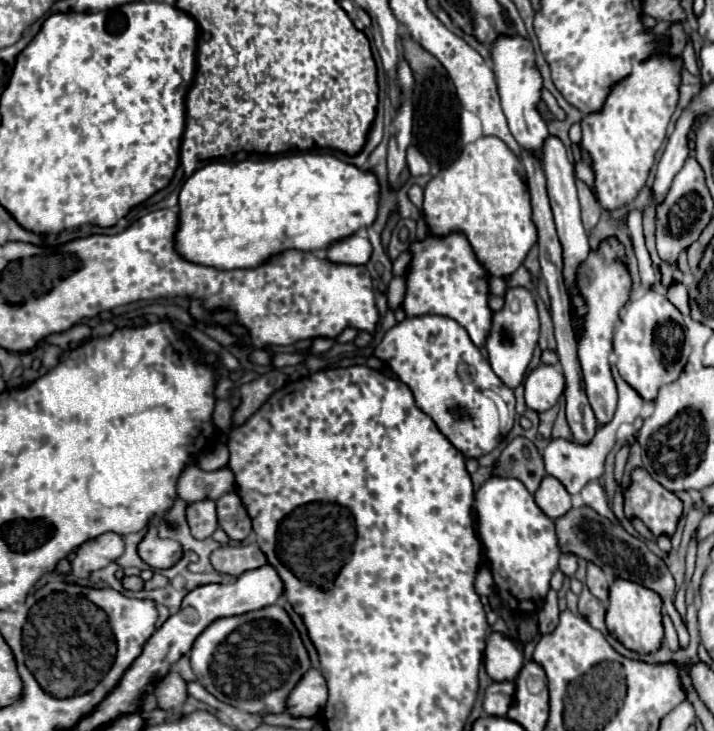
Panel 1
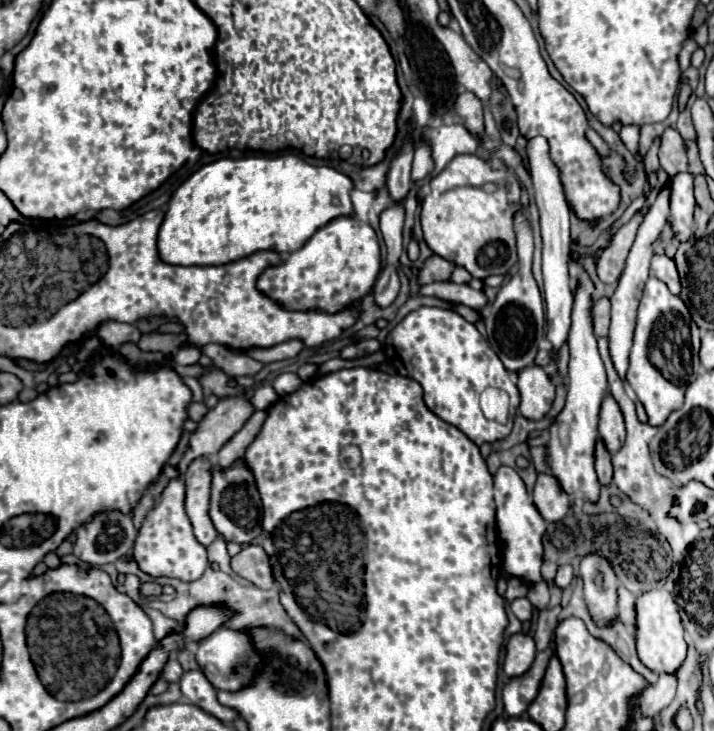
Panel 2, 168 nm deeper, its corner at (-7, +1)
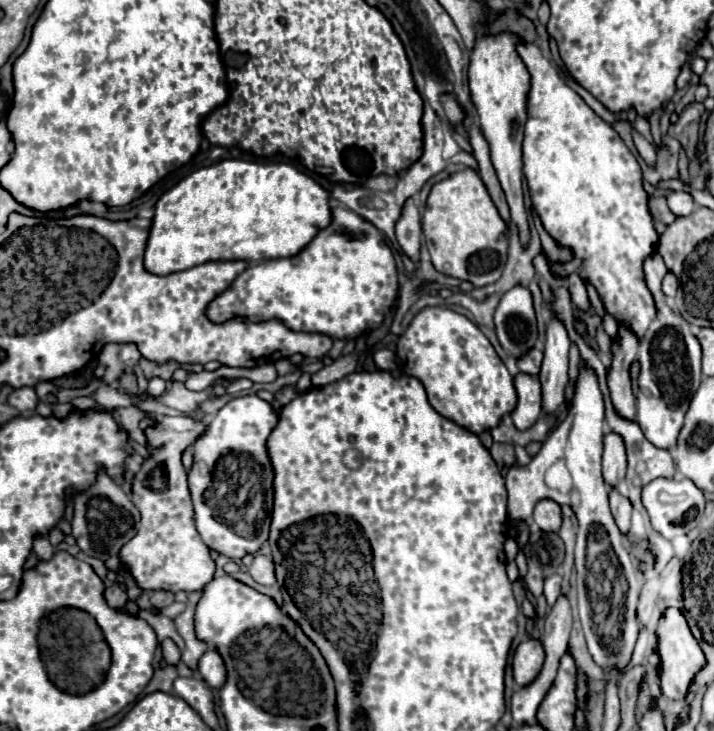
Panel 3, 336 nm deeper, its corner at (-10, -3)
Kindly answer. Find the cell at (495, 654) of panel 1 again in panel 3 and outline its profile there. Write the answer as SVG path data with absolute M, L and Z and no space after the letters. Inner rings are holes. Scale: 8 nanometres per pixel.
M531 638L527 642L521 642L515 648L515 656L513 656L515 682L519 686L525 686L531 680L535 680L535 676L539 674L539 668L543 666L543 660L545 660L545 652L541 642Z

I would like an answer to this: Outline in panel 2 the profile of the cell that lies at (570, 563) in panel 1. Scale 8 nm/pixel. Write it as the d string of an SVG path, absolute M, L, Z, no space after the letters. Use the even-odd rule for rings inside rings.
M564 564L564 566L558 568L558 574L556 574L556 578L554 578L554 584L556 584L558 588L566 588L566 586L570 586L572 578L574 578L572 566L570 566L570 564Z

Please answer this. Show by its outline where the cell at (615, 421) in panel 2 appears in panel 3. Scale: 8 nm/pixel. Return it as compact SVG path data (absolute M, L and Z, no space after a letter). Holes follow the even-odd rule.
M615 432L605 434L605 452L603 452L603 478L609 486L617 486L625 478L627 454L623 438Z

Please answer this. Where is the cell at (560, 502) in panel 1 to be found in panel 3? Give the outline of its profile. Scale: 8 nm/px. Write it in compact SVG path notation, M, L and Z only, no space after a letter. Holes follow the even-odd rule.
M539 500L533 512L533 520L543 532L557 532L563 522L561 506L553 500Z

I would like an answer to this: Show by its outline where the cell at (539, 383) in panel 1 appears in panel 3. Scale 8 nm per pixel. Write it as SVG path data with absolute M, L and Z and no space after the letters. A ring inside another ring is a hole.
M519 372L515 376L515 390L517 390L517 408L511 412L513 422L519 430L531 428L541 412L543 412L543 394L541 394L541 384L535 376Z

